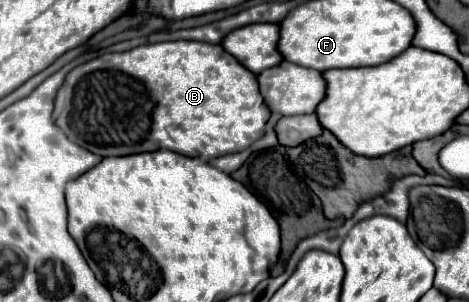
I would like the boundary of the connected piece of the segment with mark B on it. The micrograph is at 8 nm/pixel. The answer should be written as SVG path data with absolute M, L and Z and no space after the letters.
M169 41L141 45L125 53L105 53L75 67L57 93L53 117L71 141L101 157L169 149L211 161L227 153L239 153L259 141L265 135L271 111L261 99L261 91L257 91L257 75L223 51L221 45Z

